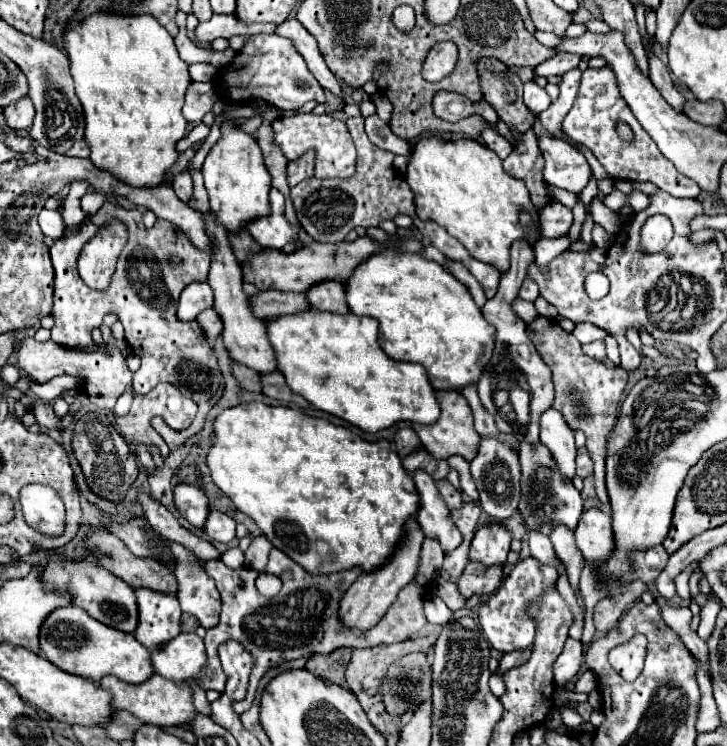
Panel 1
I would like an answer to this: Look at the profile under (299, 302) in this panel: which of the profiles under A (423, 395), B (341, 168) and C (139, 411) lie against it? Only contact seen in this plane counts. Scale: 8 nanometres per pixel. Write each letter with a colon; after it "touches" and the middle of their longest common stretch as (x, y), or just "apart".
A: touches (286, 314)
B: apart
C: apart

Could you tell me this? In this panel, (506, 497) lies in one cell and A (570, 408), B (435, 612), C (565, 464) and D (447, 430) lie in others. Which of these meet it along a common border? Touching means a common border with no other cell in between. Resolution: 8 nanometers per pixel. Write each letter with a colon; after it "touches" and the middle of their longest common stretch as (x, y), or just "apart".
A: apart
B: apart
C: apart
D: touches (477, 447)

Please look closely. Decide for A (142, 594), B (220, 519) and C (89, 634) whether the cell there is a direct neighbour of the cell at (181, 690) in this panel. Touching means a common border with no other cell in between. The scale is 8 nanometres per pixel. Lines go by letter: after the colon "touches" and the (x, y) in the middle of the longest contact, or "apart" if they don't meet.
A: apart
B: apart
C: touches (124, 680)

